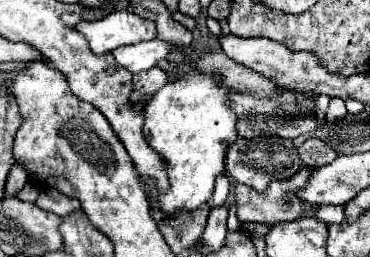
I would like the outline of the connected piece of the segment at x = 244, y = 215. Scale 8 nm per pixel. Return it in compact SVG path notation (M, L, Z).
M303 167L301 171L295 173L295 177L287 179L287 181L275 181L275 183L269 183L267 191L263 191L263 193L255 191L253 187L235 183L233 189L235 189L237 219L239 219L241 223L267 223L267 225L273 225L273 223L279 223L279 221L295 221L295 219L299 219L303 211L315 209L313 205L307 205L307 203L301 203L299 199L295 199L295 191L299 191L301 187L305 187L309 175L311 175L311 171Z

